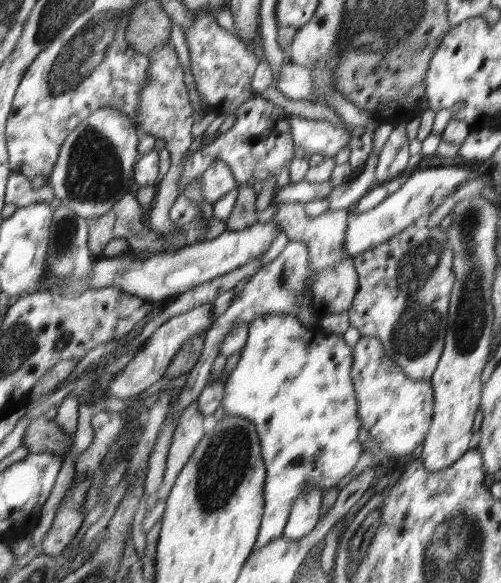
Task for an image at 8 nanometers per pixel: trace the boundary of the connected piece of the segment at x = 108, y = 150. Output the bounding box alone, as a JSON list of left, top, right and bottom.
[46,107,139,219]

